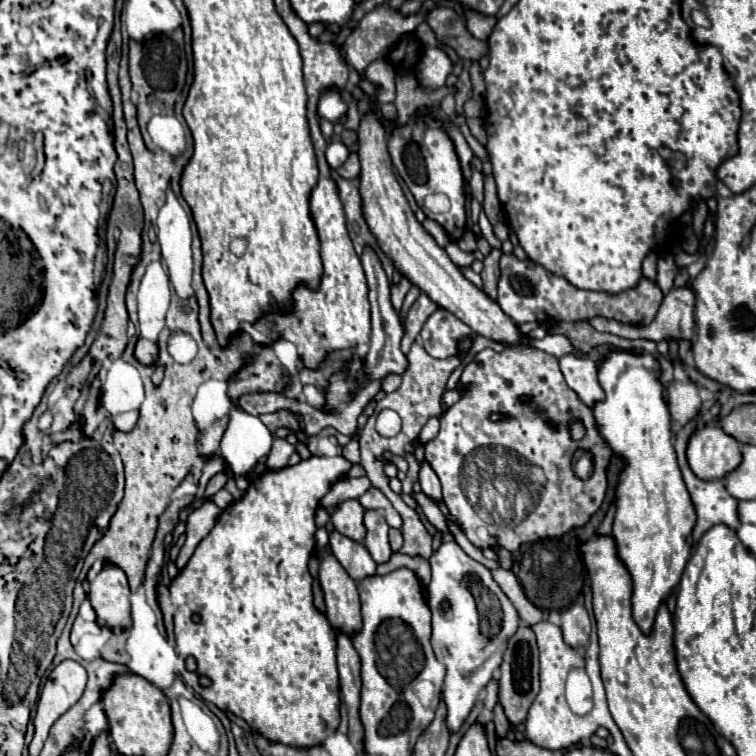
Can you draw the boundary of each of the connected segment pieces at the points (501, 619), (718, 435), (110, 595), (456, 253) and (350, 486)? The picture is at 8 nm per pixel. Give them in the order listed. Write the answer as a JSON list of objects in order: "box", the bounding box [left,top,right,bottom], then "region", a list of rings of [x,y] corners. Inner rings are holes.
[{"box":[429,541,519,731],"region":[[[455,541],[443,543],[439,551],[429,557],[429,563],[433,573],[429,583],[431,643],[436,657],[447,667],[443,685],[447,725],[449,731],[457,731],[475,705],[479,691],[499,669],[507,641],[519,627],[519,615],[507,595],[493,581],[489,569],[473,561]],[[481,609],[485,609],[485,625],[481,621]]]},{"box":[687,425,741,481],"region":[[[705,425],[689,437],[687,459],[699,479],[713,481],[723,479],[741,463],[741,449],[721,427]]]},{"box":[87,563,131,627],"region":[[[107,563],[95,575],[95,579],[87,581],[89,591],[87,599],[91,601],[99,625],[115,627],[129,627],[131,625],[131,607],[129,607],[129,585],[127,577],[119,567]]]},{"box":[445,242,484,267],"region":[[[450,242],[445,251],[449,255],[450,259],[460,267],[471,266],[475,260],[483,261],[484,256],[480,251],[473,253],[467,253],[460,249],[456,242]]]},{"box":[321,477,371,509],"region":[[[343,477],[321,499],[321,507],[333,509],[333,505],[337,505],[343,499],[351,499],[351,497],[357,499],[357,497],[361,497],[369,487],[371,487],[371,483],[369,483],[367,477]]]}]

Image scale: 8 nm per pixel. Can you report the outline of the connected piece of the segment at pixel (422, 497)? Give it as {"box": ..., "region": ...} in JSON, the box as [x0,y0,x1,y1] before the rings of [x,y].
{"box":[411,492,450,533],"region":[[[423,492],[412,493],[411,495],[416,500],[417,504],[422,508],[424,515],[436,527],[436,529],[442,533],[450,533],[445,520],[446,518],[438,505],[436,505]]]}

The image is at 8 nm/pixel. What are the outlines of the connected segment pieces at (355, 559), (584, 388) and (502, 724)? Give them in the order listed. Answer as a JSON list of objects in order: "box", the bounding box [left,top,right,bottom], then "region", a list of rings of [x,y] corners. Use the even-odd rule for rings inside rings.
[{"box":[329,531,377,581],"region":[[[331,531],[329,545],[331,545],[331,553],[337,557],[337,561],[345,567],[345,571],[355,581],[375,573],[377,563],[373,561],[373,557],[369,555],[369,551],[363,543],[357,543],[357,541],[341,535],[339,531]]]},{"box":[559,353,605,405],"region":[[[573,353],[559,357],[561,373],[567,385],[581,397],[585,405],[593,405],[605,397],[599,381],[597,381],[597,365],[589,357],[577,357]]]},{"box":[493,703,509,738],"region":[[[498,703],[493,710],[495,724],[496,736],[497,738],[504,738],[507,736],[509,730],[509,722],[504,714],[503,708],[500,703]]]}]

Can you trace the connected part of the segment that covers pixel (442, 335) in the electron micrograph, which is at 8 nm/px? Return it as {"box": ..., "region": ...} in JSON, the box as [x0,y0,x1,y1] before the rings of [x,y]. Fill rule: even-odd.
{"box":[421,311,472,359],"region":[[[435,311],[421,329],[421,343],[434,358],[444,359],[458,354],[458,341],[472,335],[463,321],[457,321],[449,311]]]}

